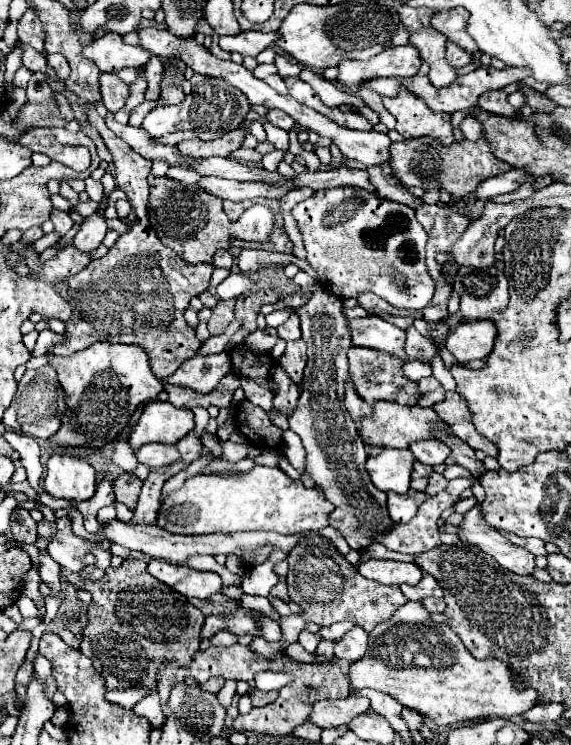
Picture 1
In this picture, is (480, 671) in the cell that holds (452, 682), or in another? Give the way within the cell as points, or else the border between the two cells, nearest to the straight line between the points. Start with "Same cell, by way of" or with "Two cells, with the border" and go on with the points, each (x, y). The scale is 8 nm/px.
Same cell, by way of (466, 681)

